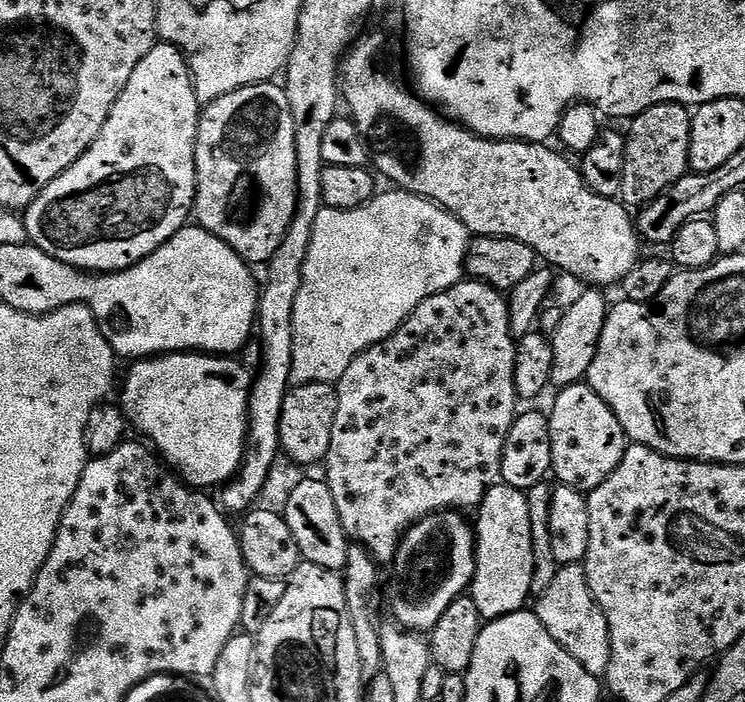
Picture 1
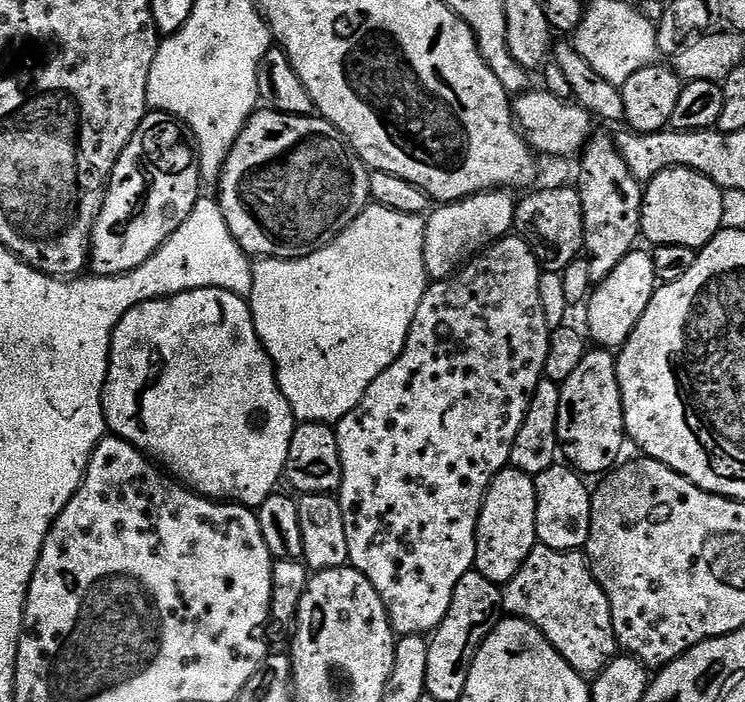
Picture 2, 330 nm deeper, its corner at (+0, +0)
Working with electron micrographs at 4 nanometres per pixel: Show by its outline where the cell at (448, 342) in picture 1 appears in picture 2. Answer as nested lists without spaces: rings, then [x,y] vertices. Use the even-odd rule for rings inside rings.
[[[509,234],[483,249],[475,258],[469,259],[447,280],[429,283],[414,314],[404,353],[386,370],[382,370],[382,374],[378,374],[374,382],[370,382],[370,390],[366,390],[362,402],[358,402],[358,406],[354,406],[354,410],[350,410],[350,414],[343,416],[335,425],[342,462],[342,482],[338,489],[338,499],[346,522],[348,564],[357,568],[368,579],[370,586],[378,590],[382,606],[386,606],[386,614],[392,623],[392,631],[397,637],[427,637],[435,632],[442,618],[446,618],[446,610],[450,610],[450,598],[454,598],[454,586],[458,586],[458,578],[473,571],[476,562],[476,527],[484,505],[484,496],[488,493],[492,479],[503,468],[509,467],[510,450],[526,418],[529,399],[544,376],[551,331],[539,298],[541,273],[540,263],[531,246],[520,236]]]

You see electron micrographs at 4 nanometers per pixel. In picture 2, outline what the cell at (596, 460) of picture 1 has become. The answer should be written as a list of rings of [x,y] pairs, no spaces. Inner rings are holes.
[[[588,350],[574,372],[560,384],[558,438],[563,455],[568,455],[567,463],[581,474],[599,477],[617,467],[620,451],[626,445],[626,433],[616,356],[611,351]]]

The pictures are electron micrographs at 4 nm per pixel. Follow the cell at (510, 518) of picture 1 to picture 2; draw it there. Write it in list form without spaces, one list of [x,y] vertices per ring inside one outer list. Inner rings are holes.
[[[503,468],[492,479],[478,518],[475,571],[490,578],[490,582],[503,586],[518,574],[537,543],[536,481],[517,468]]]

